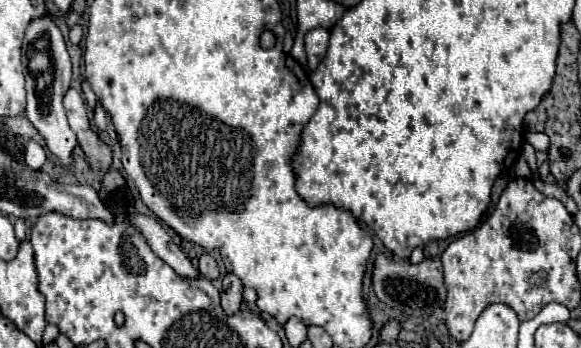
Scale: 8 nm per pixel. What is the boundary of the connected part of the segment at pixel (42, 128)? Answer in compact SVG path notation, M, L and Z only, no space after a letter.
M44 16L30 22L24 42L22 42L22 68L24 68L26 94L28 94L28 106L26 106L28 120L40 132L40 136L46 142L46 148L56 156L56 160L62 166L72 166L74 164L72 152L78 140L76 140L76 134L68 126L66 110L62 106L62 98L66 90L70 88L72 66L70 66L70 56L68 56L62 32L52 22L52 18Z

